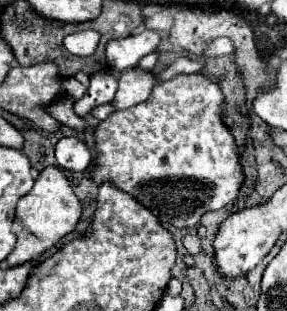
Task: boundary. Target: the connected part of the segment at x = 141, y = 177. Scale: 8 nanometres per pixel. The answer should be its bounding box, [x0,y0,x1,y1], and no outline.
[92,75,244,227]

